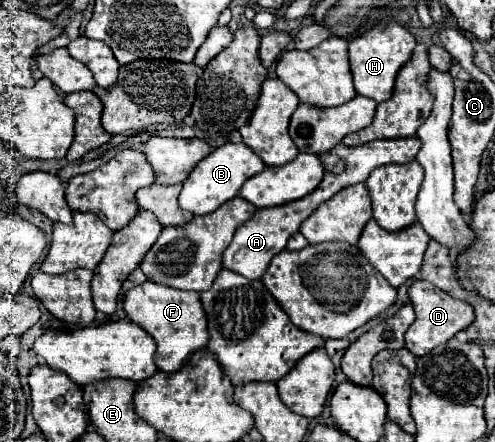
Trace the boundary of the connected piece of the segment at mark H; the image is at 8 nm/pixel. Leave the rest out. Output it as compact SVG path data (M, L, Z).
M396 22L374 24L370 30L360 34L358 38L354 38L350 42L348 54L350 54L350 68L352 68L356 92L360 96L372 98L376 102L388 100L392 96L394 78L396 78L398 70L410 60L414 46L416 46L414 36Z

